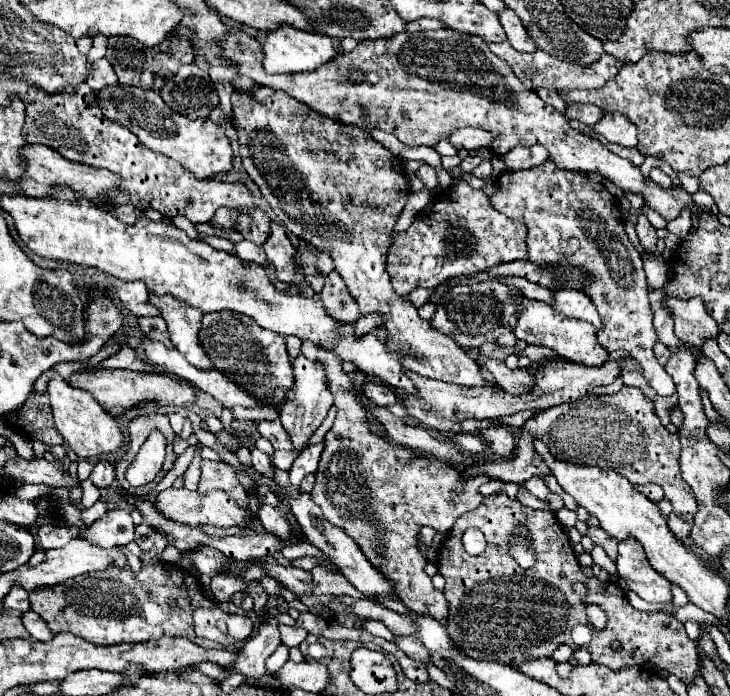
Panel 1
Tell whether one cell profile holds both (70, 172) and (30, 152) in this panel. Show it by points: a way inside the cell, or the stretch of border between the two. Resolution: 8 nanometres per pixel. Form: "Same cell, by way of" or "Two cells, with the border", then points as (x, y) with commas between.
Same cell, by way of (50, 164)

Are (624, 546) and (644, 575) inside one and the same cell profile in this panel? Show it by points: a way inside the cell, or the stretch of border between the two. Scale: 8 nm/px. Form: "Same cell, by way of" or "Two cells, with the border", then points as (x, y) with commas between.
Same cell, by way of (627, 566)

